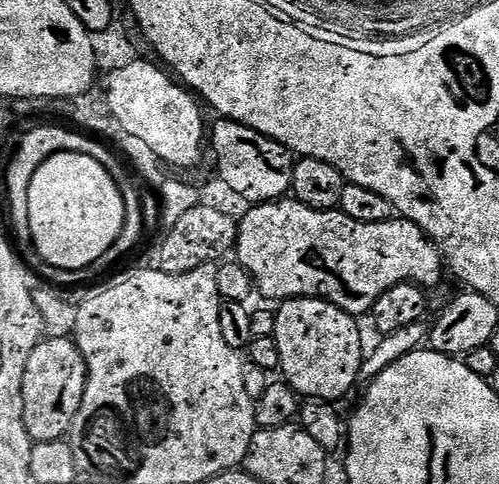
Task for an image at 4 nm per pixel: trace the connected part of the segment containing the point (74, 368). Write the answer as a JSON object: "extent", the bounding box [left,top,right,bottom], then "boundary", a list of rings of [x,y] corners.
{"extent":[22,337,87,444],"boundary":[[[46,337],[36,345],[24,369],[22,389],[23,423],[35,444],[61,440],[73,428],[76,413],[87,402],[86,387],[86,362],[73,338]]]}

